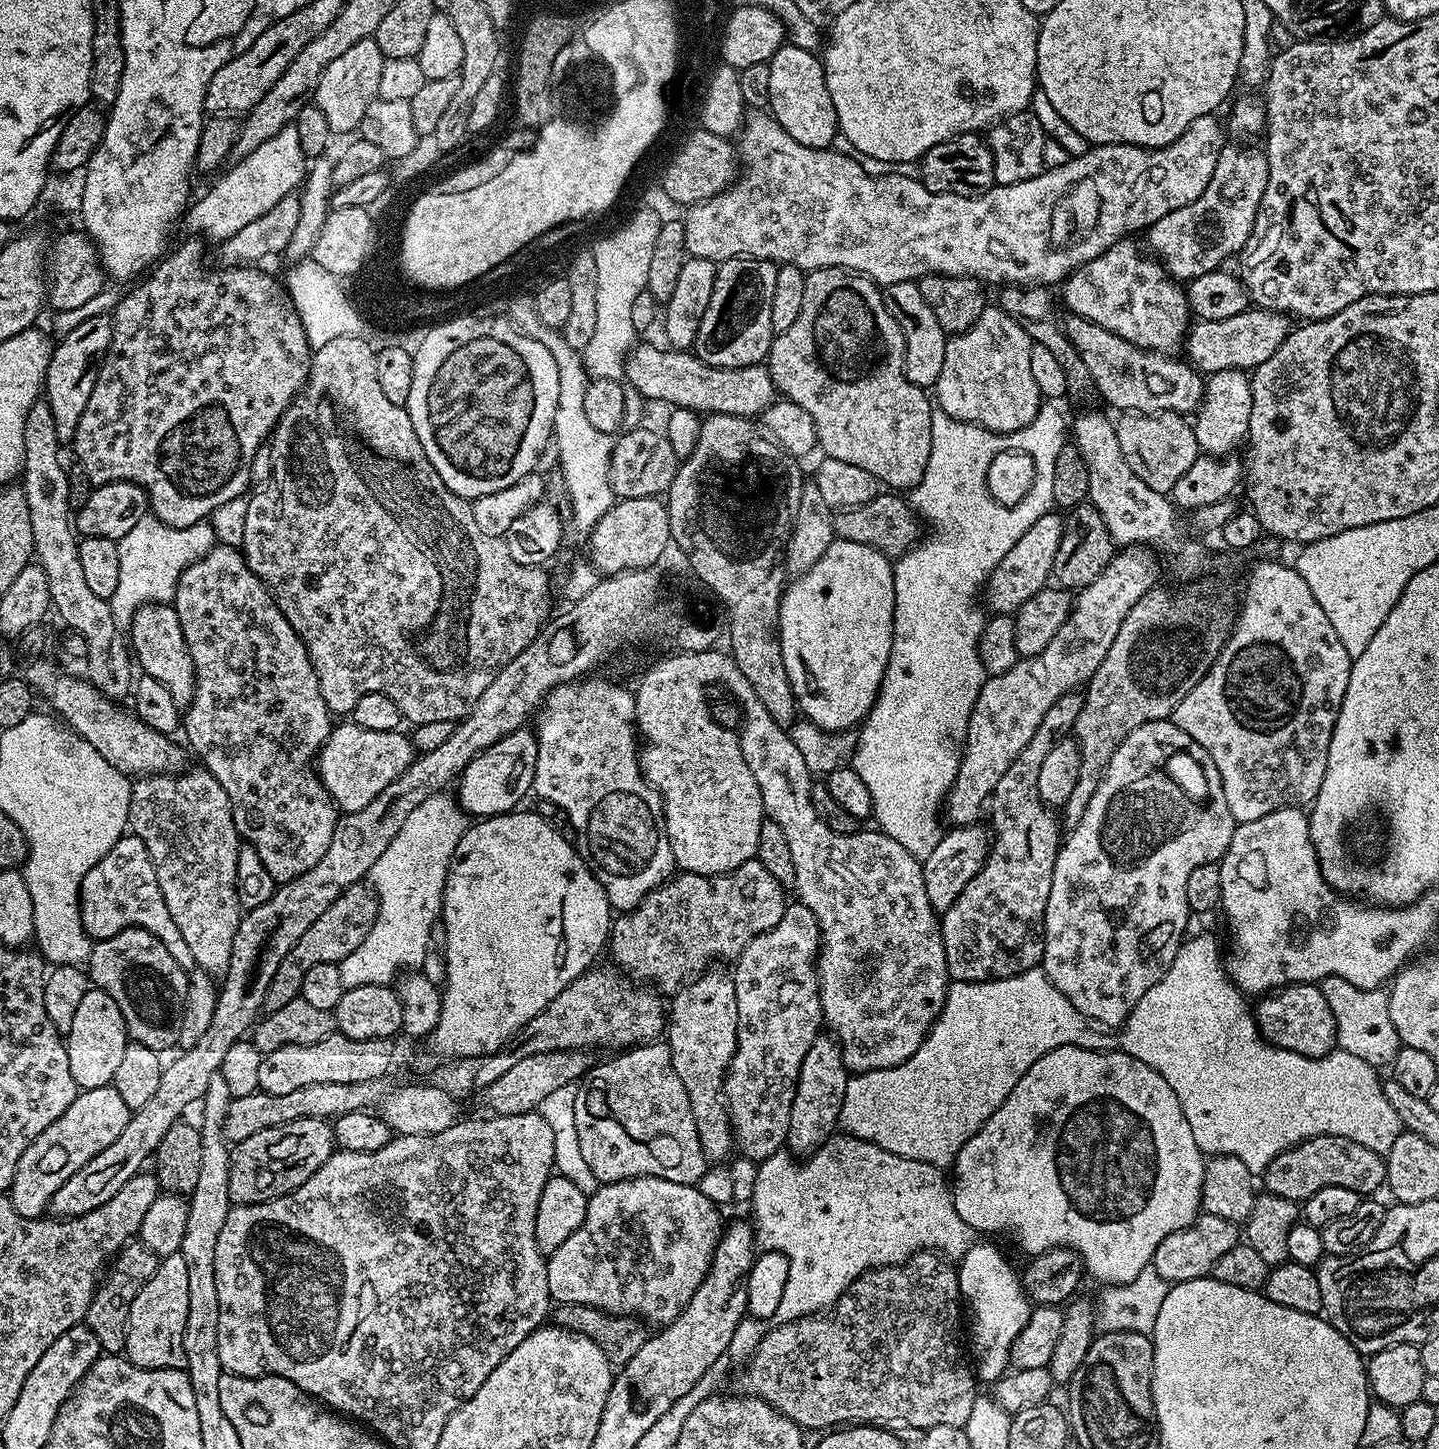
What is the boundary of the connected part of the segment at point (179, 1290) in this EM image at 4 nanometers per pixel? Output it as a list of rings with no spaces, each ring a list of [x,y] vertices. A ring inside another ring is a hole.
[[[180,1251],[163,1257],[150,1277],[150,1282],[138,1290],[138,1298],[130,1306],[130,1318],[126,1330],[126,1342],[123,1355],[139,1368],[184,1368],[186,1346],[182,1346],[182,1337],[186,1335],[186,1313],[190,1310],[190,1282],[186,1279],[186,1258]]]

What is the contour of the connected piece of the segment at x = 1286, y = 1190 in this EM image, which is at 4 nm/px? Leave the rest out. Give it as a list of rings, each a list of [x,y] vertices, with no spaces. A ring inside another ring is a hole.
[[[1311,1136],[1292,1148],[1286,1149],[1262,1174],[1262,1184],[1278,1198],[1290,1198],[1303,1202],[1310,1194],[1318,1194],[1325,1186],[1346,1186],[1361,1197],[1368,1198],[1386,1184],[1386,1160],[1383,1155],[1350,1138],[1341,1136]],[[1264,1180],[1264,1184],[1263,1184]]]

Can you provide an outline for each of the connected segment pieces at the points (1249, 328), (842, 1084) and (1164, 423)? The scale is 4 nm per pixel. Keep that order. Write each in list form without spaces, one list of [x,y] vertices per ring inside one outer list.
[[[1252,306],[1224,320],[1197,321],[1185,335],[1184,350],[1188,352],[1189,363],[1204,374],[1226,369],[1255,370],[1274,354],[1274,350],[1278,350],[1278,346],[1282,346],[1289,331],[1290,320],[1285,313]]]
[[[831,1035],[817,1036],[806,1058],[802,1058],[802,1070],[798,1074],[798,1086],[794,1090],[794,1106],[790,1106],[787,1147],[797,1157],[804,1158],[817,1152],[837,1131],[849,1075],[840,1053],[840,1045]]]
[[[1179,412],[1124,414],[1119,418],[1121,420],[1115,421],[1116,437],[1118,446],[1122,446],[1122,458],[1126,458],[1126,466],[1130,466],[1130,470],[1134,470],[1134,474],[1138,478],[1142,478],[1142,482],[1146,482],[1146,486],[1150,486],[1150,490],[1158,490],[1165,494],[1171,493],[1174,482],[1178,482],[1178,478],[1182,478],[1182,474],[1186,474],[1186,470],[1190,470],[1190,466],[1194,466],[1196,457],[1201,455],[1192,424],[1184,421],[1187,419]]]

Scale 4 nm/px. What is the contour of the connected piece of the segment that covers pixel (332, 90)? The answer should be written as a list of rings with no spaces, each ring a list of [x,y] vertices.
[[[375,38],[362,42],[354,42],[346,54],[338,54],[330,66],[318,78],[318,86],[314,93],[314,103],[322,114],[326,114],[326,122],[330,122],[333,134],[340,132],[355,133],[362,122],[362,114],[366,114],[366,106],[378,97],[378,81],[382,78],[382,66],[385,59],[382,50],[378,50]]]

